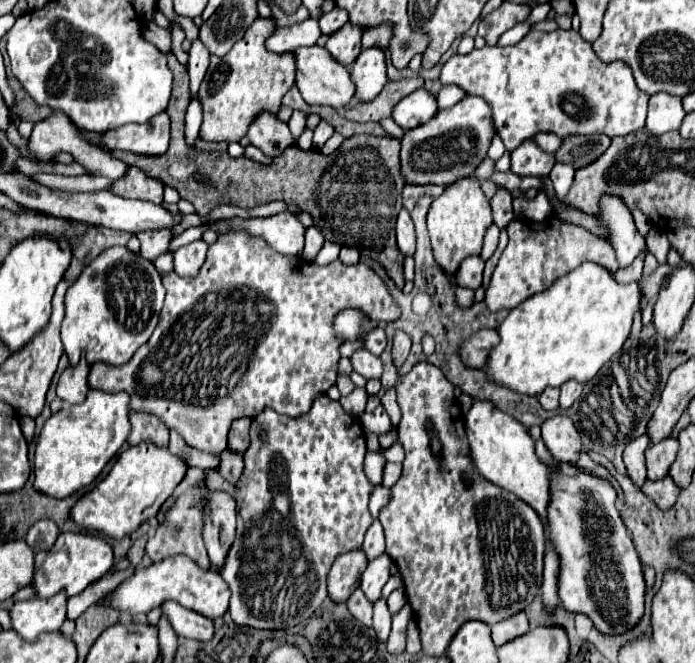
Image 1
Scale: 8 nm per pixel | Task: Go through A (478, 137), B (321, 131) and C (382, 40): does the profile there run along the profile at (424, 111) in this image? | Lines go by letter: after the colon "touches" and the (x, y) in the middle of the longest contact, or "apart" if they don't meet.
A: touches (423, 123)
B: apart
C: apart

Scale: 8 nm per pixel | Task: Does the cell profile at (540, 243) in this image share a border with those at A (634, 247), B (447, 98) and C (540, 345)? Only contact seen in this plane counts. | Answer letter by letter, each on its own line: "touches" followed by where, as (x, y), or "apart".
A: touches (615, 252)
B: apart
C: touches (563, 276)

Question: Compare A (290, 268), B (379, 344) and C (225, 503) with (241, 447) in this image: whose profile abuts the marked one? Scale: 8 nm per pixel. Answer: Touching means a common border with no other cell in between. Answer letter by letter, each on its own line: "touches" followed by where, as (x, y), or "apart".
A: touches (232, 424)
B: apart
C: apart

